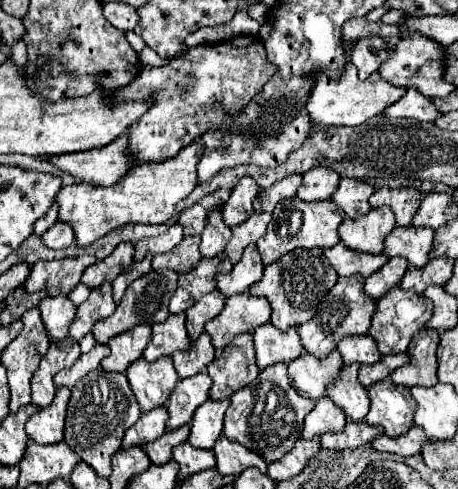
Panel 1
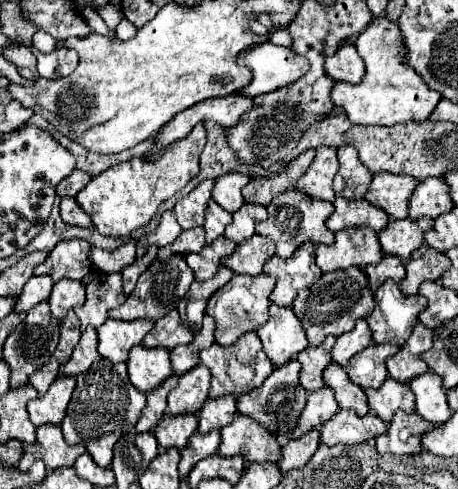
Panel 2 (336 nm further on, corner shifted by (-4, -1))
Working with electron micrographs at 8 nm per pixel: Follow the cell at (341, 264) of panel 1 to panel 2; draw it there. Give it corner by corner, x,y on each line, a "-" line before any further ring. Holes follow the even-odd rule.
370,226
344,228
336,232
336,242
332,246
320,244
316,248
316,264
322,272
344,270
350,266
364,268
380,262
382,256
378,234

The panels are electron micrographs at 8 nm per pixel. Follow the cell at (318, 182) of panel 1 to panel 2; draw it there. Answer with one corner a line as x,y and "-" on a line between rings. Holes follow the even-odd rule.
320,146
320,148
316,148
314,162
302,174
302,178
298,178
298,182
294,182
294,186
314,198
334,202
332,180
334,180
336,170
338,170
336,150
330,146

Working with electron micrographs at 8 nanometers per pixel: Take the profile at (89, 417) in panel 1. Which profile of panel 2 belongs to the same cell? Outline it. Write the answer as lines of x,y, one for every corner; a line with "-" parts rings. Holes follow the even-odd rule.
100,358
86,372
76,376
76,388
60,428
68,444
84,442
86,450
96,460
96,464
108,466
112,462
114,444
120,440
122,434
128,434
136,426
144,406
146,394
132,386
126,374
126,364
114,364
106,358

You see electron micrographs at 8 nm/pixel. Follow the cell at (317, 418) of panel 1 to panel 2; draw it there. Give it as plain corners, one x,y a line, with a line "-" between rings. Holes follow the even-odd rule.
324,386
322,390
310,392
306,398
306,406
298,418
296,428
292,430
292,438
300,438
312,428
320,428
328,418
332,418
338,412
338,404
334,400
332,388

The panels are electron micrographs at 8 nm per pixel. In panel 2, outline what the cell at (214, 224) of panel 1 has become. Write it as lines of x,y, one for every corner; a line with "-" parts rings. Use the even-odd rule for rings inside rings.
214,200
208,202
206,208
206,222
204,222
204,232
206,232
206,242
216,240
218,236
224,234
224,228
232,222
232,214
226,212
222,206
218,206

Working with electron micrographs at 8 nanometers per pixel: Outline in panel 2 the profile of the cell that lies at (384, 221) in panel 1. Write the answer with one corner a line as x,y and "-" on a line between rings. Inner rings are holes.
336,196
334,208
336,210
326,220
326,226
332,232
344,230
344,228
352,228
352,226
362,226
362,224
368,224
376,232
380,232
388,224
388,214
384,214
384,210
380,210
378,206
372,206
364,198
348,200
348,198

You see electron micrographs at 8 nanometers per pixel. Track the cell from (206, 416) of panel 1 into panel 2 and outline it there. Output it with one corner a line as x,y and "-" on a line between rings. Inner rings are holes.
226,394
220,398
208,398
198,412
198,432
208,434
212,428
228,426
236,416
236,396

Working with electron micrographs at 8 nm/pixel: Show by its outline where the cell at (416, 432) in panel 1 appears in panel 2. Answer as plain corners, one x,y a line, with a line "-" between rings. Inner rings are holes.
398,412
388,424
388,432
376,438
376,448
380,454
420,454
420,440
432,428
434,426
416,412

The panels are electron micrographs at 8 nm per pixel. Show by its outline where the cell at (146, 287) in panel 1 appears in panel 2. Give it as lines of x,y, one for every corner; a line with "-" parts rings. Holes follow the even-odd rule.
172,254
168,260
160,262
154,260
152,266
140,274
134,292
126,298
126,302
118,308
110,310
110,318
114,320
138,320
138,318
148,318
148,320
158,320
164,314
168,314
170,310
174,310
178,306
178,302
182,300
182,296
188,292
190,284
194,282
194,274
192,270
188,270
188,264
184,262
184,256
180,254

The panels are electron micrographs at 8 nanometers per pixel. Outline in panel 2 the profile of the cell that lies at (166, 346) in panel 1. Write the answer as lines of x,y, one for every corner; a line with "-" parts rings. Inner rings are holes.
170,310
170,312
168,312
164,318
160,318
160,320
156,322
156,326
146,334
146,338
142,340
142,344
144,344
146,348
158,348
158,346
162,346
162,348
172,350
172,348
178,346
178,344
188,344
188,342
192,342
192,338
194,338
194,334
192,334
192,330
190,330
186,324
182,324
178,310

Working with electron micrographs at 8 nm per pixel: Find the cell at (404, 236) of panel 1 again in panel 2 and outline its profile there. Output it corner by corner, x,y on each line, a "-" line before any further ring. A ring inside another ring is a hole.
390,218
388,226
378,232
380,248
384,254
400,256
402,260
408,260
410,254
424,244
424,232
428,232
434,226
432,218
418,218
418,220
394,220

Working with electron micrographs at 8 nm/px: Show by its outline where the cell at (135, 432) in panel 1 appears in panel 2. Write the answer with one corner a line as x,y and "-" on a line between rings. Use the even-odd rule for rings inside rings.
172,374
158,388
154,388
152,392
146,394
146,408
142,410
142,416
140,416
138,424
136,424
136,432
152,432
154,430
156,422
166,412
166,396
176,384
178,384
178,376

